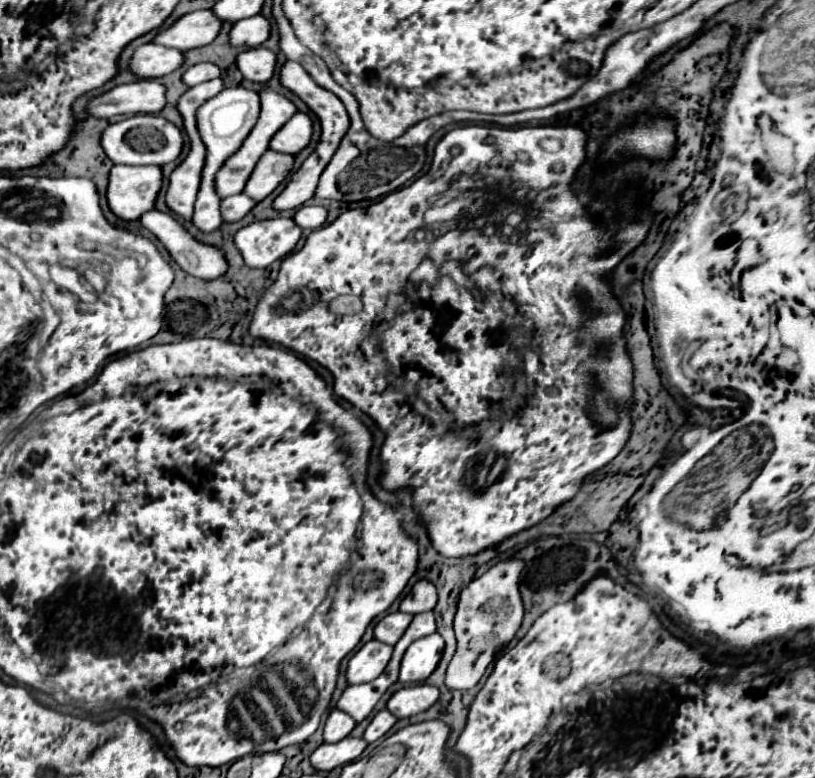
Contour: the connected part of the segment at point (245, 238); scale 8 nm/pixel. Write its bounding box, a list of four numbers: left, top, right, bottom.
[234,217,302,267]

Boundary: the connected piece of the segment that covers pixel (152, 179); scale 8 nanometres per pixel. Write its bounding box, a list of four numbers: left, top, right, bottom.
[108,165,162,221]

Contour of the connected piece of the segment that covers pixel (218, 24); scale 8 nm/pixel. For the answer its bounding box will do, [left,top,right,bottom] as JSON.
[154,9,222,51]

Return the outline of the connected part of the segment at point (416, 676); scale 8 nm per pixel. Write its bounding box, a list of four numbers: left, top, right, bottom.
[400,633,444,683]

